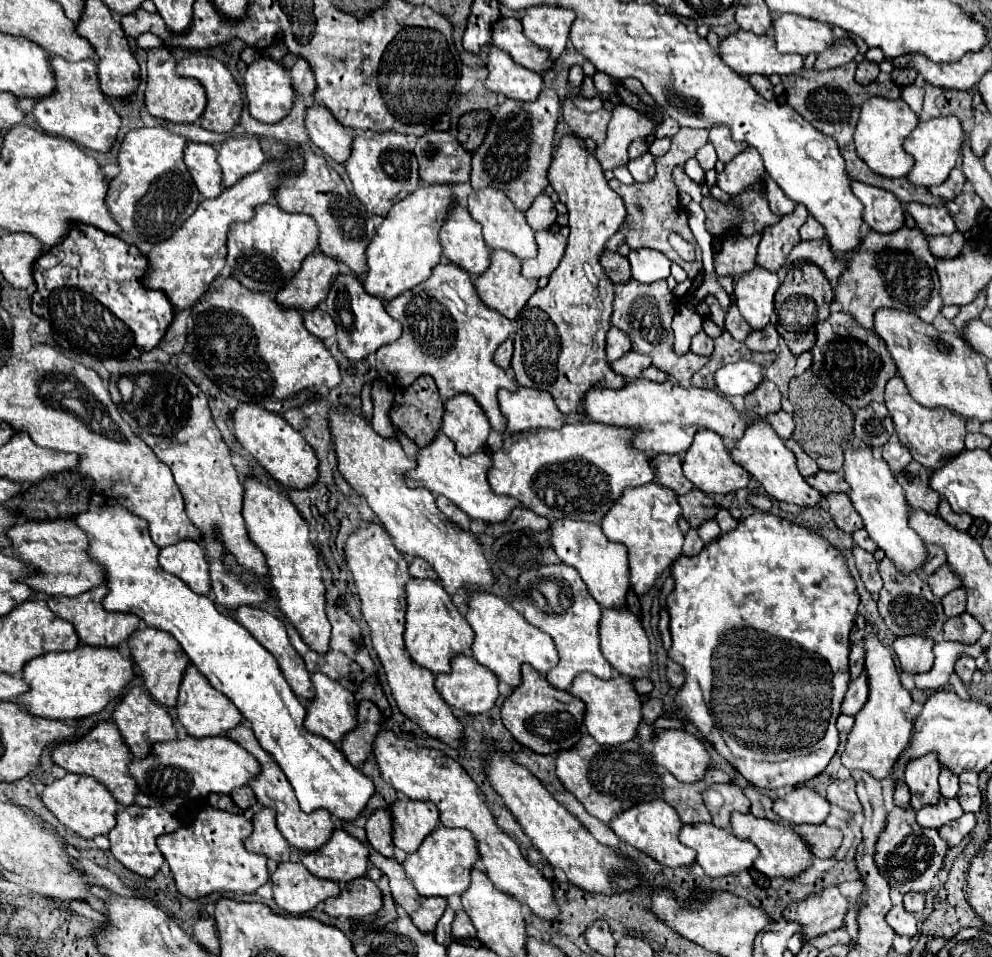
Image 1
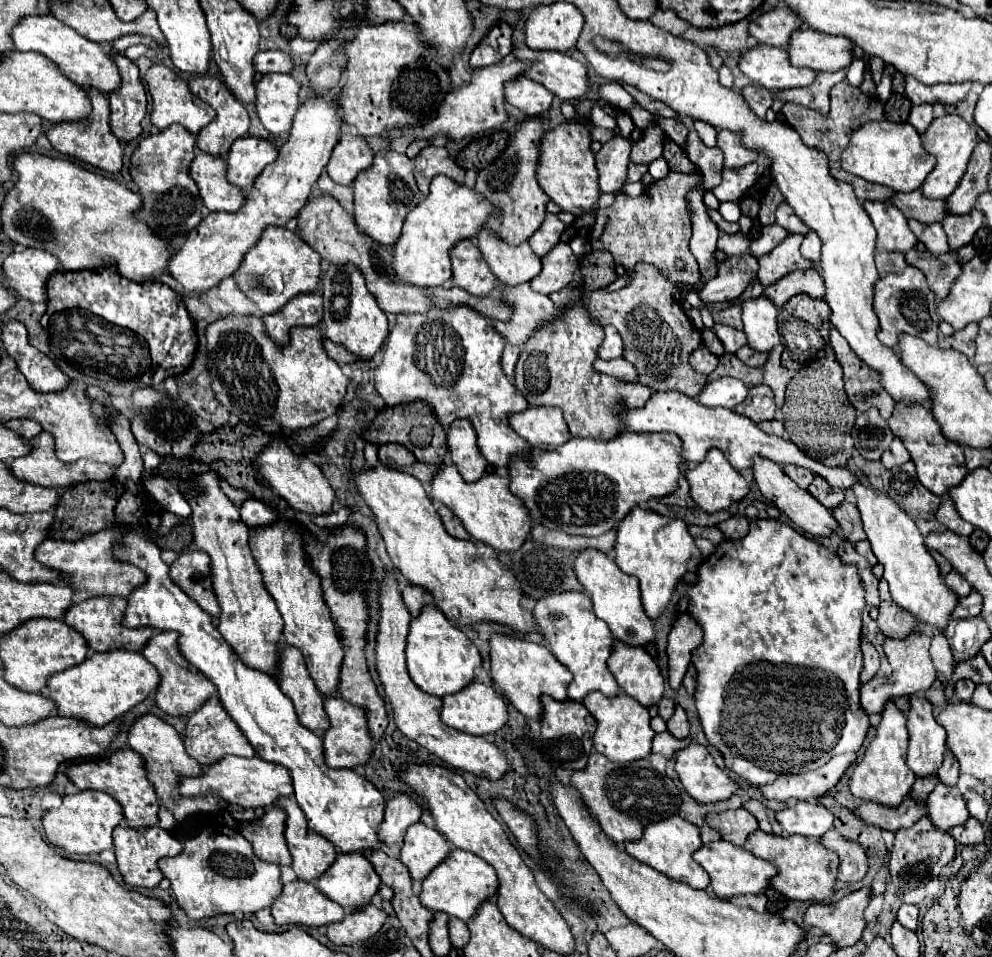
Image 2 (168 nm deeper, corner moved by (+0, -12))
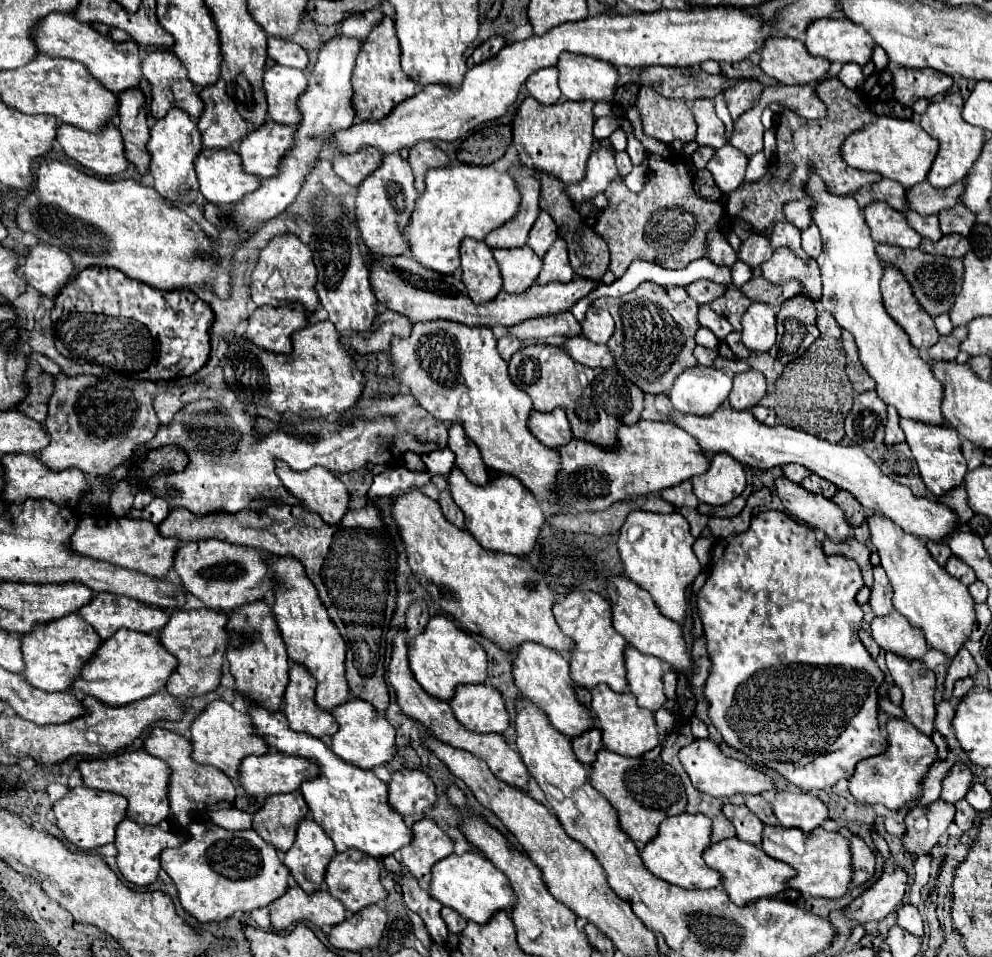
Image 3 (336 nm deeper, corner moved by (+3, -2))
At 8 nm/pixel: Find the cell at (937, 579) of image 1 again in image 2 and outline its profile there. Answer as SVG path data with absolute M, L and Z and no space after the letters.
M951 570L951 572L945 576L945 584L947 584L953 592L957 592L959 598L969 596L971 590L973 590L973 586L971 586L971 584L969 584L957 570Z

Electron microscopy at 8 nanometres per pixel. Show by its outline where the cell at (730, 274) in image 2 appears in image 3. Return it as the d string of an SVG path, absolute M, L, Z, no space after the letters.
M696 280L696 282L686 286L686 292L692 300L696 300L702 306L702 304L710 304L716 298L724 296L726 286L724 284L714 284L712 280Z

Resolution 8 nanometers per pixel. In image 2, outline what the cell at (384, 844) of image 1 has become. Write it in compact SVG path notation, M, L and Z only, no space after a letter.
M397 794L387 800L383 818L383 840L387 840L387 846L393 846L399 840L403 844L407 828L421 820L421 812L421 804L409 794Z

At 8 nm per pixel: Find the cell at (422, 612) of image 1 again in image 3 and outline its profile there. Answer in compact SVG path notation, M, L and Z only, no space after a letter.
M442 614L432 616L424 632L410 640L408 660L418 684L434 698L450 700L458 684L482 684L486 680L486 652L468 632L456 628L456 624Z

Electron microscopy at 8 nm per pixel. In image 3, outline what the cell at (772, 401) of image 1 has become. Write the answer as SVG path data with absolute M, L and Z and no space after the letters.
M748 370L734 376L734 388L728 402L736 410L750 410L766 396L766 378L758 370Z

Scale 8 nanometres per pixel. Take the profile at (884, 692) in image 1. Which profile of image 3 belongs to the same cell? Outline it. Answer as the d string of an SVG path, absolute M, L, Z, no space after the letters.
M890 718L886 730L888 730L886 750L878 756L862 760L856 766L856 774L848 782L850 792L858 802L884 804L888 810L900 810L920 796L920 782L928 772L930 764L936 760L936 746L926 734L922 734L902 718Z

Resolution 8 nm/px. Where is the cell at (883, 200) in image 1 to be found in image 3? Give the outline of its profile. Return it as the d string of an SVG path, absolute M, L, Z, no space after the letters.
M872 202L872 206L864 208L866 224L872 230L872 238L878 244L892 244L900 248L918 248L920 234L912 230L906 222L906 216L884 202Z

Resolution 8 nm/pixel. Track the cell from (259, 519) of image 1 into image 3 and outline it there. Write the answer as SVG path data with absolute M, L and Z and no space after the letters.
M272 556L266 558L268 568L272 570L274 580L274 596L276 602L272 606L274 618L278 622L280 634L284 638L286 650L290 660L304 664L310 674L316 678L316 702L320 708L330 710L334 706L340 706L348 700L348 682L344 678L344 654L346 654L346 642L336 630L336 624L330 620L324 604L318 598L316 588L304 574L304 566L292 558L292 556Z

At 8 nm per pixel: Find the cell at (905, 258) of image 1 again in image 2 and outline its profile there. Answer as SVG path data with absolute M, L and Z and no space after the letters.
M879 252L875 256L877 262L877 270L879 270L879 282L875 286L875 312L879 316L881 322L881 332L877 334L883 344L897 348L899 342L899 334L911 334L911 336L919 336L923 338L927 344L937 344L939 338L939 316L937 316L937 302L935 302L935 294L931 294L931 290L927 288L927 280L923 276L923 272L919 272L917 268L911 268L905 260L903 254L897 252Z

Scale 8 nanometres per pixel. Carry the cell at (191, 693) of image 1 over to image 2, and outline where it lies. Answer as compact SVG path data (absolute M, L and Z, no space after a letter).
M217 696L209 698L197 712L193 712L189 716L187 736L185 736L185 748L187 748L189 756L193 760L197 760L199 764L203 764L203 766L211 766L211 764L219 762L221 758L229 756L229 754L233 754L233 756L245 756L245 758L253 758L255 756L255 750L251 748L251 744L243 736L243 732L239 730L239 726L223 710L223 704L221 704L221 700Z

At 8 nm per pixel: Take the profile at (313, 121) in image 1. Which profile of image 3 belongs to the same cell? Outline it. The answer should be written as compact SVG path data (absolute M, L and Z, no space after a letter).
M360 150L360 154L344 154L344 158L334 154L332 168L344 182L358 186L370 172L376 170L376 166L380 166L380 160L380 150Z

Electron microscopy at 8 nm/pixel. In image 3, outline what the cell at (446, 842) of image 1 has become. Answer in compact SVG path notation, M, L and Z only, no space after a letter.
M468 850L462 856L450 854L448 858L436 862L436 866L432 866L430 896L478 924L488 922L494 912L506 910L514 904L514 892L508 878L478 850Z

